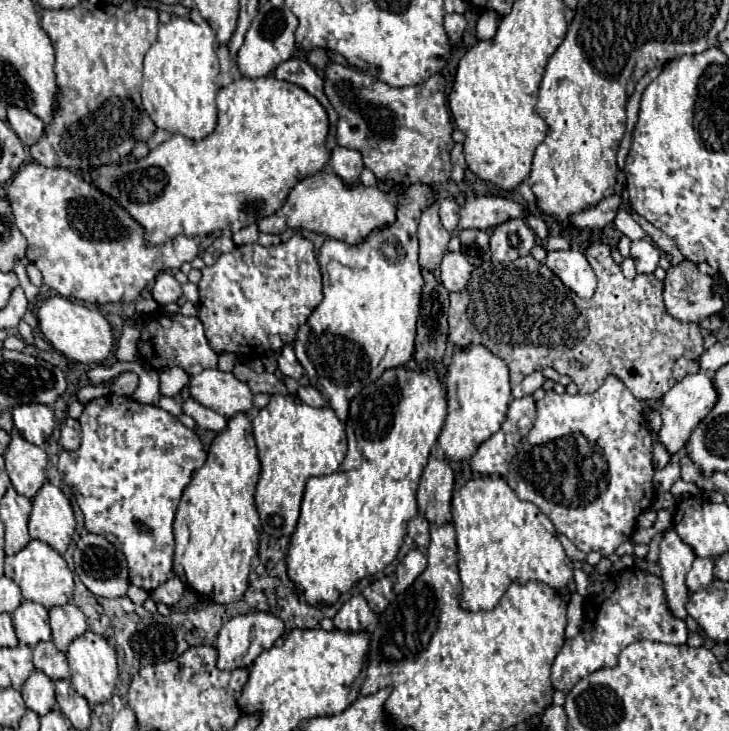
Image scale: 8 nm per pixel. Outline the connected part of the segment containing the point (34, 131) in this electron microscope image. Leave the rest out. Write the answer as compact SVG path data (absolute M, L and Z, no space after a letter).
M8 108L8 122L12 126L12 130L18 134L18 138L32 146L40 140L40 136L44 134L44 124L40 118L36 118L32 112L22 110L22 108Z

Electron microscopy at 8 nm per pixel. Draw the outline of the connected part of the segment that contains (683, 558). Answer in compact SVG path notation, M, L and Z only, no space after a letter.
M668 530L660 542L660 568L662 568L662 586L668 610L672 616L684 620L688 614L684 604L688 602L688 588L686 588L686 574L692 568L694 552L688 544L676 536L674 530Z

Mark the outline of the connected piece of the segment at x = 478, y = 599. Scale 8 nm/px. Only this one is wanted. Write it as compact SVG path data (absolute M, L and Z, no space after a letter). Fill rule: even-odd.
M480 476L468 480L452 498L452 524L456 528L458 544L458 572L462 580L460 606L470 612L492 610L512 582L526 584L530 580L544 582L556 590L566 588L572 580L572 560L566 556L560 540L556 538L556 528L532 502L518 500L514 490L494 476Z

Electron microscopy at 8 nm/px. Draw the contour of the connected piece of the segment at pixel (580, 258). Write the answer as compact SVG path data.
M558 250L548 252L546 266L564 282L566 288L576 292L580 298L590 298L596 290L596 276L586 256L580 250Z

